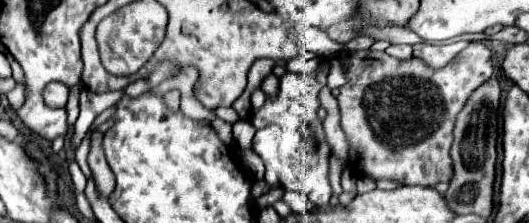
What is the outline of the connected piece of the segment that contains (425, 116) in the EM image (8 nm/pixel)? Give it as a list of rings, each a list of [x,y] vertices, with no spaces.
[[[471,42],[463,52],[459,52],[459,56],[455,56],[455,60],[439,70],[429,68],[417,58],[403,62],[377,50],[343,50],[339,54],[339,62],[349,80],[339,88],[341,94],[337,96],[341,128],[349,142],[349,160],[353,160],[357,170],[369,176],[385,176],[409,186],[435,186],[439,182],[447,182],[453,174],[449,148],[453,142],[455,118],[471,94],[493,76],[491,50],[483,42]]]

